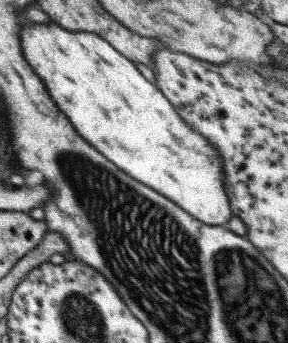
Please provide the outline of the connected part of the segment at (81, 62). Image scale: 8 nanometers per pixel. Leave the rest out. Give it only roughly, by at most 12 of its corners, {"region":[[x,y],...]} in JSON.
{"region":[[21,27],[73,129],[225,226],[220,157],[101,36]]}

